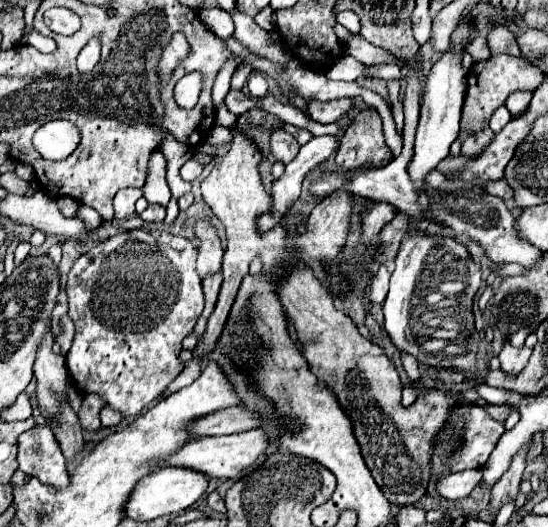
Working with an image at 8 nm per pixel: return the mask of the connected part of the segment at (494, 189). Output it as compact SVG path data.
M499 179L499 181L487 181L487 183L483 185L483 189L489 191L491 195L497 195L497 197L505 199L505 201L513 197L513 189L505 183L505 179Z

